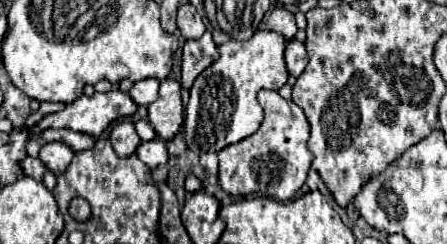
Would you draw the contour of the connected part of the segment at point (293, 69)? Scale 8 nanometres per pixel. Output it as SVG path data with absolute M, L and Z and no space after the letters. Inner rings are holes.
M298 39L288 41L284 57L286 57L286 67L288 67L288 73L290 73L290 75L294 75L294 77L298 77L298 75L306 69L306 65L308 65L306 43L302 43L302 41L298 41Z

